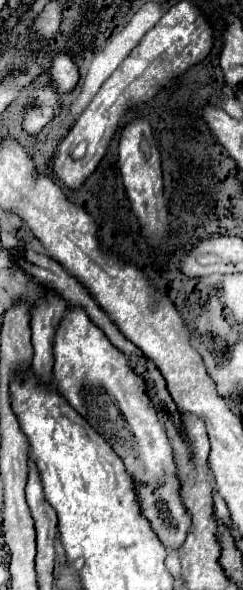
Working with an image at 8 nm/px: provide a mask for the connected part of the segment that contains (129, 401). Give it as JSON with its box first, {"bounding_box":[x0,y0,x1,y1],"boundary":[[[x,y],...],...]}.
{"bounding_box":[54,308,192,550],"boundary":[[[70,308],[68,316],[60,322],[54,338],[54,380],[60,396],[66,398],[66,402],[98,432],[102,438],[112,446],[112,450],[122,458],[126,472],[132,474],[132,480],[138,484],[136,486],[136,496],[140,504],[142,516],[150,522],[150,528],[154,534],[160,538],[160,542],[172,550],[178,550],[192,526],[192,516],[188,514],[182,496],[180,496],[180,478],[174,462],[174,452],[166,436],[164,422],[156,414],[152,402],[146,396],[146,386],[144,380],[134,374],[134,370],[128,364],[128,358],[116,350],[104,332],[88,318],[88,314],[82,308]]]}

